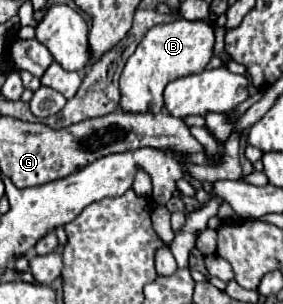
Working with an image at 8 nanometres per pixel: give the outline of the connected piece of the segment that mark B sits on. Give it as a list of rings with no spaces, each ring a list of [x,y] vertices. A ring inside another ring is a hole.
[[[177,19],[175,23],[155,25],[153,29],[147,31],[137,51],[127,59],[123,67],[119,79],[121,89],[119,107],[125,113],[161,113],[165,85],[179,77],[201,73],[207,67],[209,59],[213,57],[213,45],[215,33],[213,27],[205,21]]]

